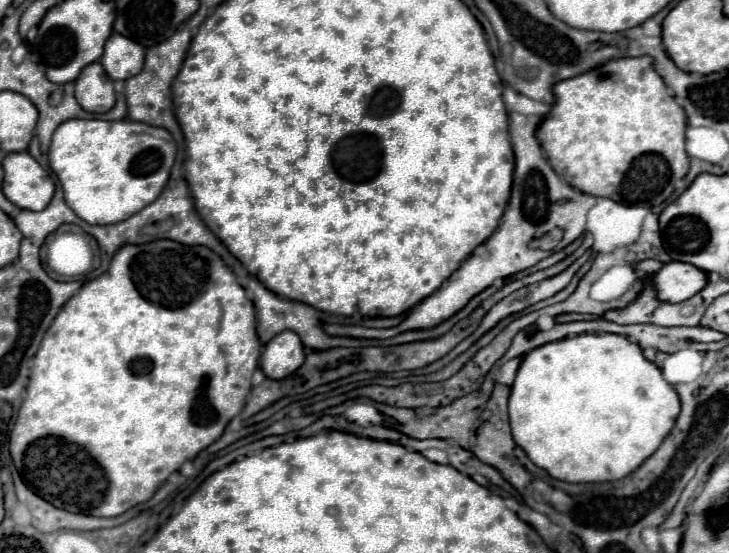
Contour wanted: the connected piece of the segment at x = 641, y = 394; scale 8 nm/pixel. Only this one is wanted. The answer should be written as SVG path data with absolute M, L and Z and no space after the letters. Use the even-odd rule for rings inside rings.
M580 334L538 346L522 358L512 384L508 414L514 442L538 468L556 480L584 484L614 482L634 472L672 430L680 404L676 390L662 378L658 366L644 358L640 346L618 334Z

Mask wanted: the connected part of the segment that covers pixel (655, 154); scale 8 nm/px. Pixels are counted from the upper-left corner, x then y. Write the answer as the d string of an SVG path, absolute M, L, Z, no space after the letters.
M642 56L606 62L600 70L590 70L588 74L554 84L554 96L556 102L536 136L548 154L550 166L576 190L626 206L642 204L652 208L662 204L674 192L676 182L686 176L690 158L684 150L684 110L676 106L662 78L652 70L652 58Z

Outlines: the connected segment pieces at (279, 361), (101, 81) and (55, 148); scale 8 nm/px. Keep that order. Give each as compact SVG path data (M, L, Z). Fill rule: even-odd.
M286 330L274 336L260 356L262 372L272 380L282 380L294 374L304 362L304 346L296 332Z
M100 62L88 64L74 82L78 104L92 114L106 114L114 106L114 86Z
M132 120L62 122L48 152L68 206L88 224L116 224L152 204L168 182L174 156L176 142L170 132Z

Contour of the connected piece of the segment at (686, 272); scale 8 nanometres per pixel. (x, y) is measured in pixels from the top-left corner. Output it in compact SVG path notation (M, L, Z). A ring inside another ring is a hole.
M686 262L664 264L658 274L654 274L654 286L658 298L664 302L684 302L698 294L708 284L706 272Z

